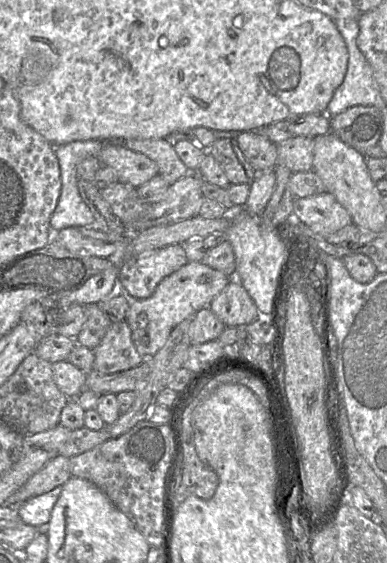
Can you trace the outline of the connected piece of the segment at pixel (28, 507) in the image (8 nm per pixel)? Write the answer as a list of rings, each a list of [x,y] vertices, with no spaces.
[[[62,486],[26,500],[17,507],[17,512],[23,523],[31,526],[42,526],[48,524],[52,509],[62,491]]]

